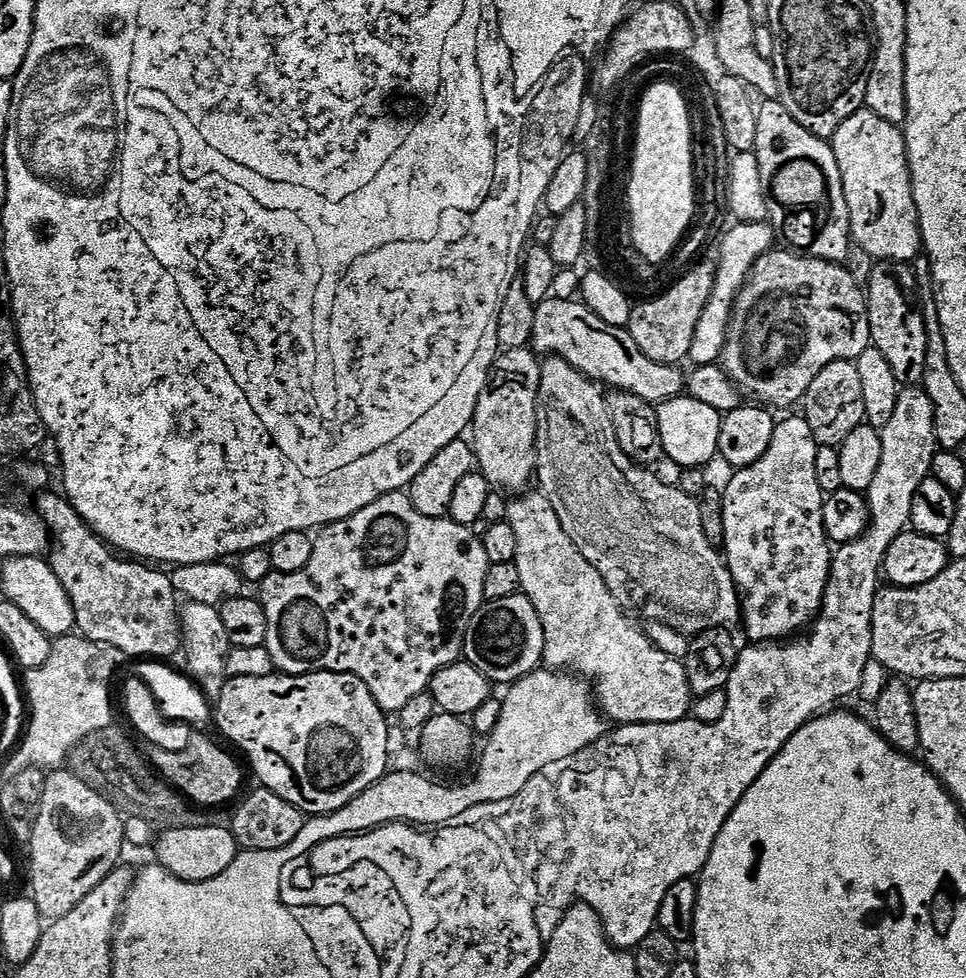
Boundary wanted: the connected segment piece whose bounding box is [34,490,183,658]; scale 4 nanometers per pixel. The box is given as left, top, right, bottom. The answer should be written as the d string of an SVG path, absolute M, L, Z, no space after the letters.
M41 491L35 497L37 500L34 511L48 528L50 563L54 574L58 574L58 582L62 582L62 590L66 590L74 606L74 618L79 635L99 644L122 650L128 658L132 656L168 658L164 656L172 656L175 653L177 655L183 643L183 636L180 634L180 604L171 575L147 563L121 558L93 532L90 525L78 514L78 510L74 510L67 496L59 491L56 491L57 493L52 491Z

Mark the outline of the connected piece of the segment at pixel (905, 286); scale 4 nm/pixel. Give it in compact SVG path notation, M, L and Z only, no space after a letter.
M908 262L877 263L866 284L871 347L882 350L886 362L890 362L890 370L894 370L894 378L902 386L923 385L928 361L922 287L916 281L916 272L912 267Z

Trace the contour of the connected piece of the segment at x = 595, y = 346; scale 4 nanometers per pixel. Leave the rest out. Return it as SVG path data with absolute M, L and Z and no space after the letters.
M549 298L543 300L540 304L536 305L536 313L534 314L534 330L531 341L531 347L537 353L547 354L548 356L560 356L566 362L570 362L570 366L574 366L582 373L583 376L589 376L592 380L599 382L601 385L607 386L609 389L617 392L629 392L638 398L642 398L648 404L660 405L667 402L667 400L674 399L676 396L681 395L686 388L686 376L679 367L675 364L659 364L650 358L646 358L646 354L642 354L642 350L638 350L638 342L634 342L634 338L629 334L627 328L615 328L610 326L610 322L602 322L602 318L598 318L598 314L594 314L584 305L579 299L576 300L556 300L557 298Z

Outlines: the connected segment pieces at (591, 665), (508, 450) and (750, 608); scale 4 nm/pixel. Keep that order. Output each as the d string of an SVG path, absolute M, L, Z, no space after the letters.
M529 491L527 494L517 495L515 499L509 503L506 523L510 526L514 526L514 534L518 537L518 554L516 555L514 563L520 578L520 592L526 598L530 598L534 610L538 610L538 618L542 618L542 630L544 631L543 663L547 665L549 669L563 670L587 681L594 689L594 696L598 701L598 707L601 713L603 713L609 721L616 720L612 722L615 722L617 725L670 724L675 726L679 720L683 720L689 715L690 709L694 703L694 697L690 690L690 682L686 678L686 670L684 669L683 663L681 663L677 657L666 654L654 641L648 639L647 631L645 631L643 627L640 629L639 626L635 624L637 621L633 619L625 609L620 607L620 603L617 602L612 591L606 586L602 574L598 574L598 570L594 570L594 566L590 562L586 562L586 558L582 558L578 546L574 546L574 542L570 542L566 530L562 530L562 522L558 518L554 506L549 502L548 497L541 494L539 491L536 491L537 493L531 492L532 491Z
M528 346L501 351L474 409L470 443L479 471L489 484L508 494L523 493L537 475L536 431L541 363L541 357Z
M796 414L789 420L781 419L777 423L774 430L774 438L770 438L770 446L766 450L766 454L762 454L762 458L758 458L758 462L754 462L749 468L739 469L735 473L736 476L728 484L722 496L724 506L725 520L725 538L722 547L722 555L727 563L730 574L736 583L736 590L740 595L740 615L742 617L742 625L748 631L748 640L752 642L784 642L789 638L795 637L797 634L803 633L820 615L820 607L824 605L824 595L826 594L826 586L830 578L830 570L832 569L832 558L834 555L833 545L828 538L828 532L824 528L824 501L826 494L818 486L818 474L816 473L816 439L810 430L810 426L804 420L803 415Z

